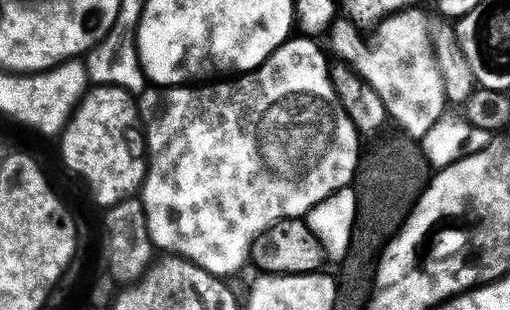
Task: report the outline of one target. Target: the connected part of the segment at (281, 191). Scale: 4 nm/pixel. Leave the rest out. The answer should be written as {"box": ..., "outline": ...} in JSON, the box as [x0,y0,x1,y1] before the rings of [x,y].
{"box":[138,37,362,277],"outline":[[[312,37],[289,38],[288,42],[279,47],[257,71],[229,78],[227,81],[212,81],[207,85],[185,85],[169,87],[164,90],[149,89],[139,96],[138,106],[143,130],[146,132],[146,154],[148,157],[148,175],[142,188],[142,202],[148,232],[153,244],[160,247],[172,257],[187,259],[188,262],[201,267],[217,277],[236,275],[252,259],[252,247],[260,236],[269,234],[283,219],[303,220],[314,208],[338,193],[343,187],[352,187],[360,167],[362,154],[360,142],[362,136],[338,101],[338,93],[334,93],[334,85],[330,81],[330,59],[324,56],[317,40]]]}

